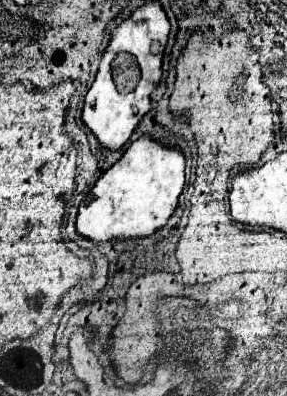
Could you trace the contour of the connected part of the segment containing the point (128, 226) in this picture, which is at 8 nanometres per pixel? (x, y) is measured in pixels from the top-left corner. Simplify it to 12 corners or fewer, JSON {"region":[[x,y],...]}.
{"region":[[148,134],[78,208],[94,242],[150,236],[172,216],[186,156]]}

